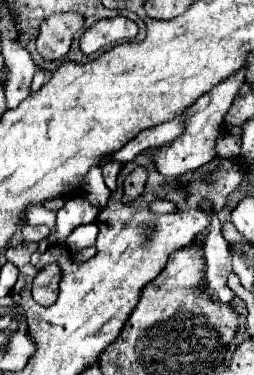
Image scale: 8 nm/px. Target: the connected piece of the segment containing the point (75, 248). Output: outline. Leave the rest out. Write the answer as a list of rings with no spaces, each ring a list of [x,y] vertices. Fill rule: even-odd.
[[[93,222],[93,224],[85,224],[85,226],[81,226],[81,228],[75,228],[75,232],[69,236],[69,240],[67,240],[67,248],[71,250],[71,252],[79,252],[79,250],[83,250],[83,248],[89,248],[89,246],[95,246],[95,238],[97,238],[97,224]]]

